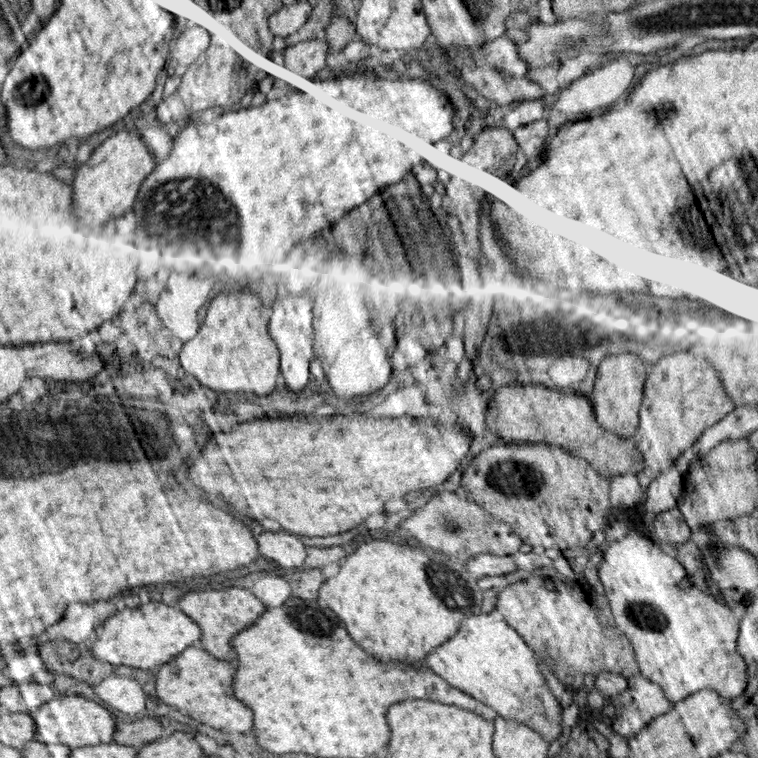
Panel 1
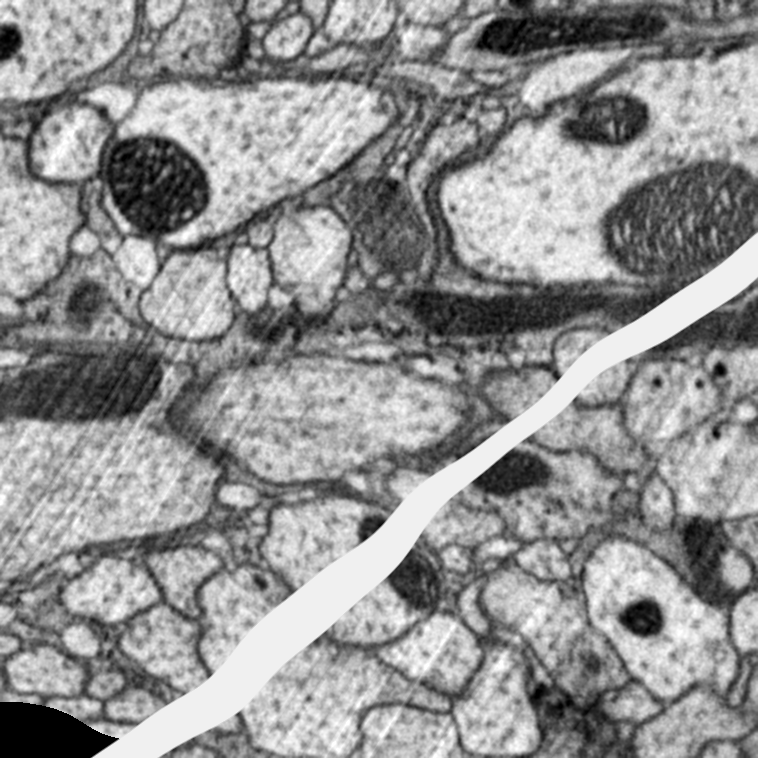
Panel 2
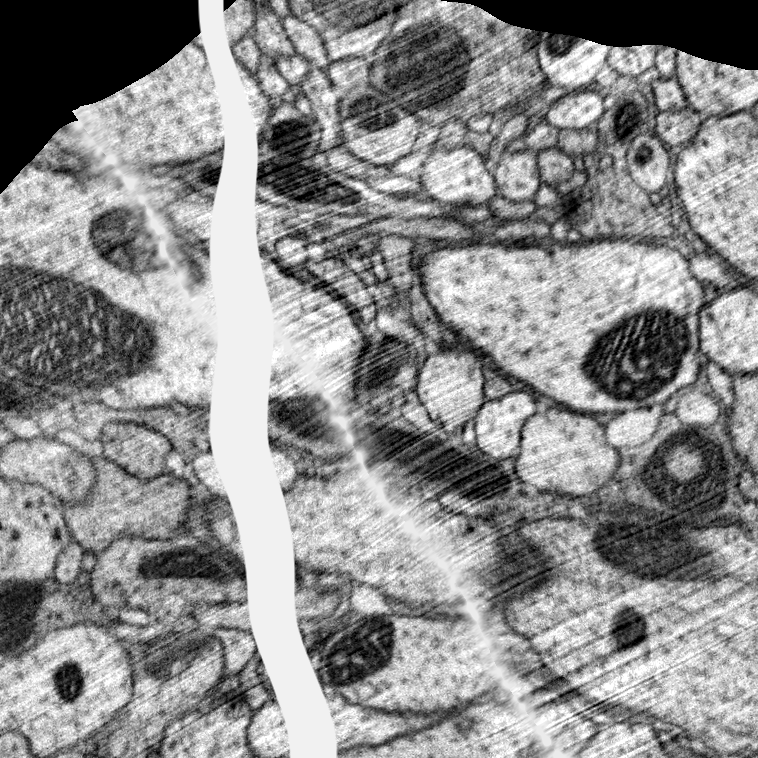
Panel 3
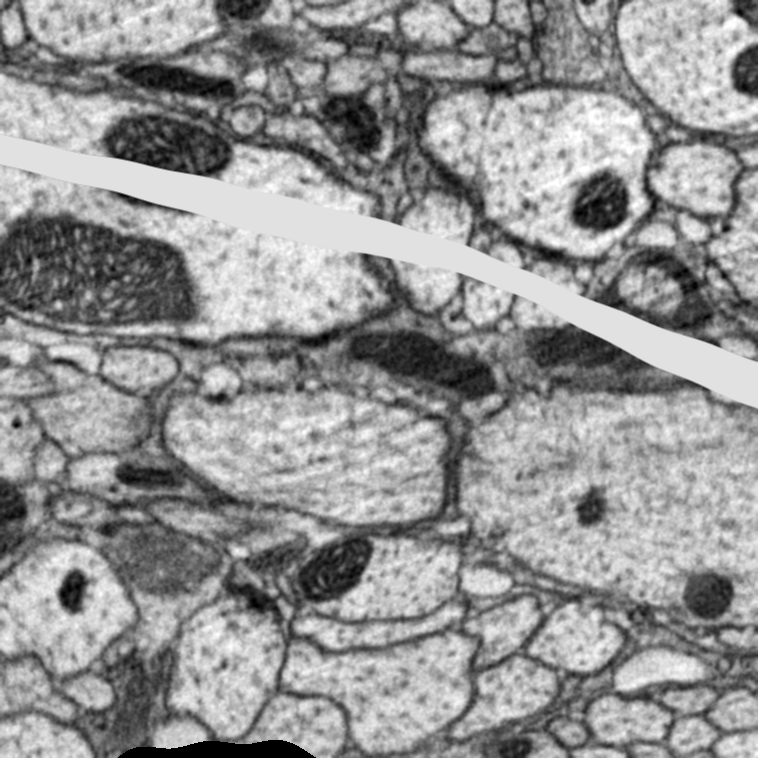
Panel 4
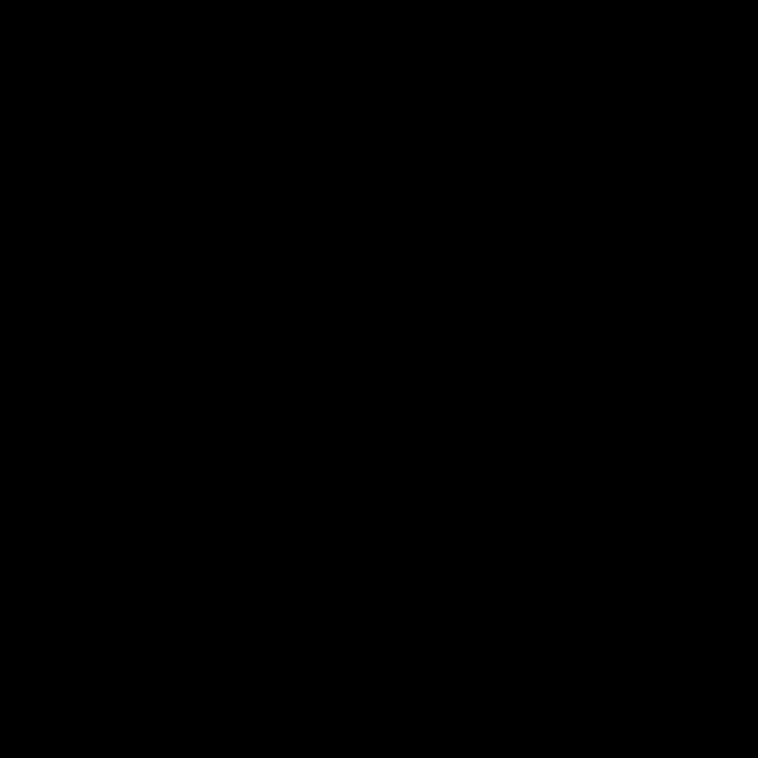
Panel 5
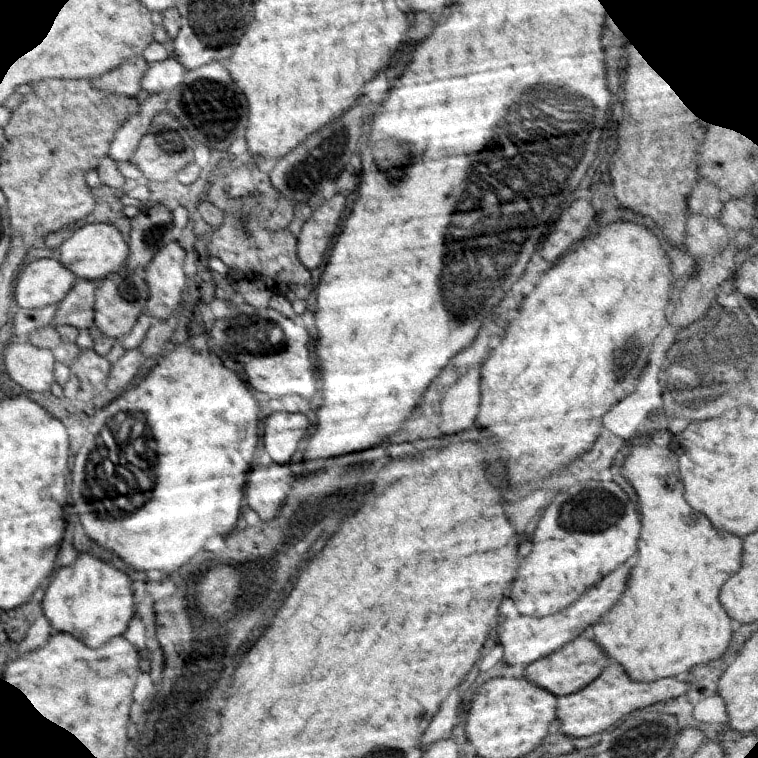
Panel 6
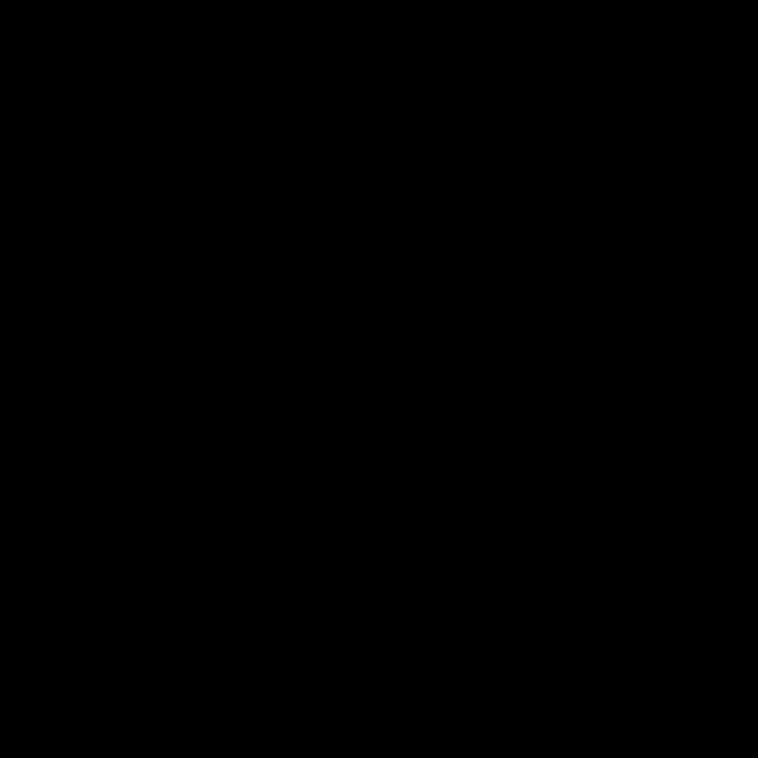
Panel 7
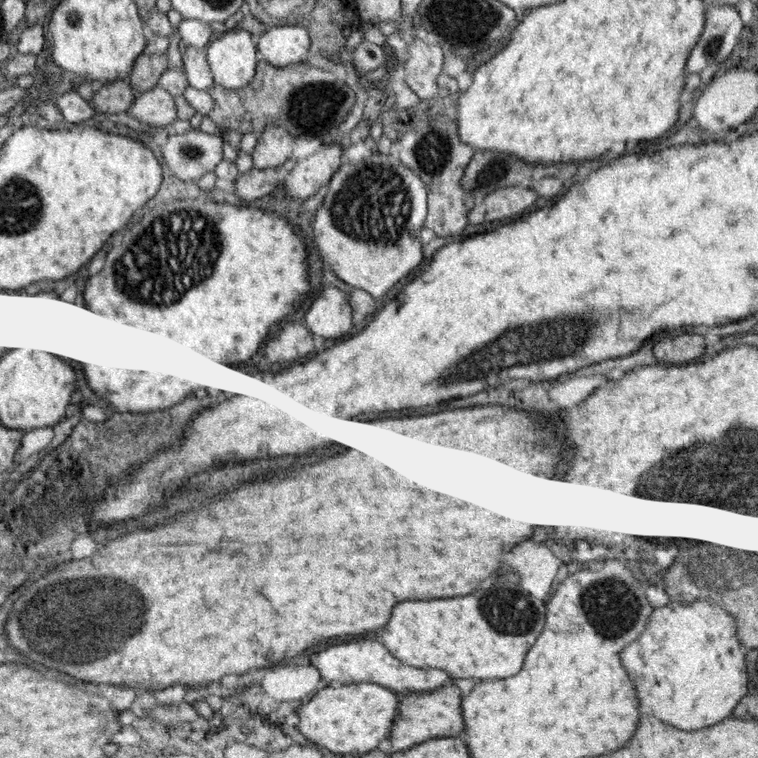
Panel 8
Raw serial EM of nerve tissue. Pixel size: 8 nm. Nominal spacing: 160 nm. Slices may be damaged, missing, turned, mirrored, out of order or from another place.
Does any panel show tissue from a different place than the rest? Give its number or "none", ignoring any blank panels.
none

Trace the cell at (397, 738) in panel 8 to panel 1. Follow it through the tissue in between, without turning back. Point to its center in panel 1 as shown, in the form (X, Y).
(222, 613)

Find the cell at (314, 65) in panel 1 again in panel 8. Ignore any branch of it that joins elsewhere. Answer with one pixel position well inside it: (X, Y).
(287, 44)

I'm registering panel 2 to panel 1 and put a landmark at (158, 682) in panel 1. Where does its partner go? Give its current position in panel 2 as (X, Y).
(103, 635)

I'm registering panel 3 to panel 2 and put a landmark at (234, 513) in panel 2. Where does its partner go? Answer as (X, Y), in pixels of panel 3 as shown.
(532, 664)

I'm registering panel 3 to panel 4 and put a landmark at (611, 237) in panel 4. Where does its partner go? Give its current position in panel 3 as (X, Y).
(647, 401)

